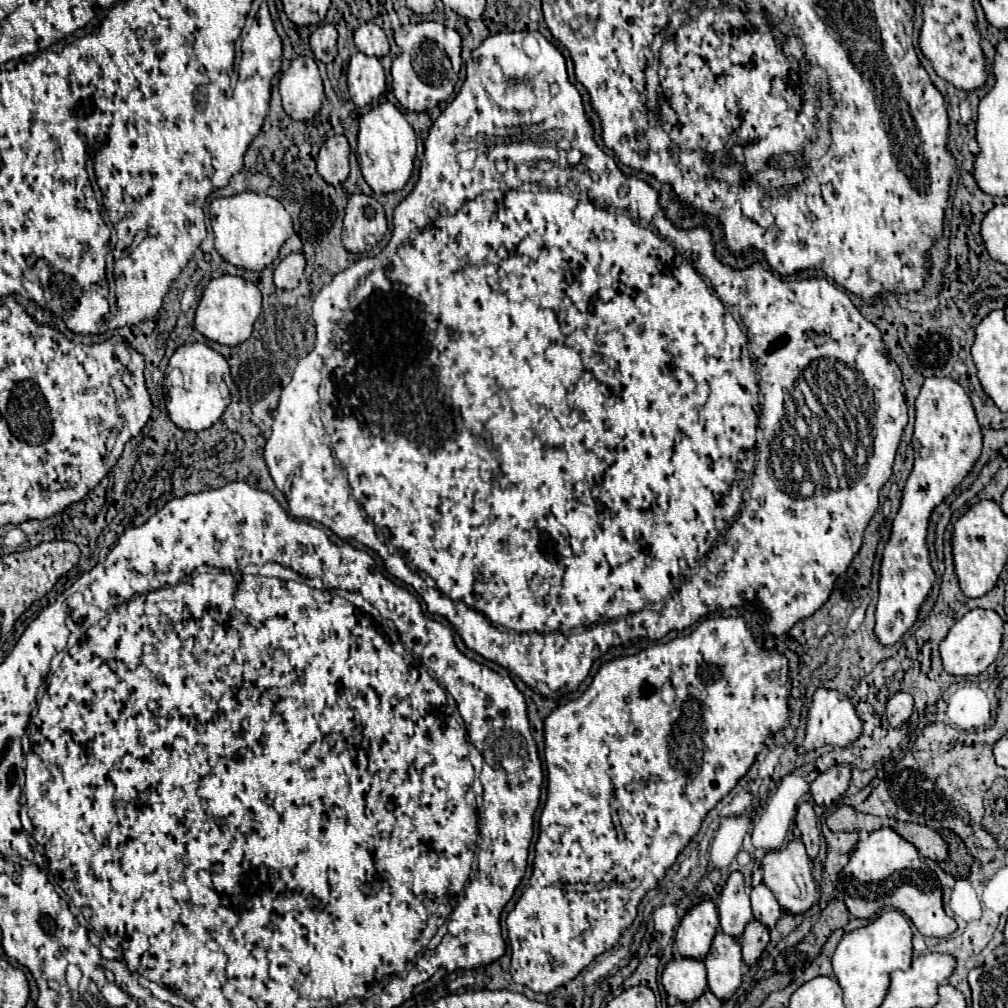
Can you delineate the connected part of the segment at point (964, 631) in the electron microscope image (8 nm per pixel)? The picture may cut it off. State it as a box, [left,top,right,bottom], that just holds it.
[940,609,1004,675]

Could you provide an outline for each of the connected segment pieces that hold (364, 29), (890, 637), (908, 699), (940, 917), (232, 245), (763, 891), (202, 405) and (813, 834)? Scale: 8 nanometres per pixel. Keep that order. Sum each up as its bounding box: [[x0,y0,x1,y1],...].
[[354,21,390,57],[876,377,982,645],[886,691,914,727],[836,827,956,937],[210,191,292,271],[750,883,780,927],[166,343,230,431],[796,801,820,859]]

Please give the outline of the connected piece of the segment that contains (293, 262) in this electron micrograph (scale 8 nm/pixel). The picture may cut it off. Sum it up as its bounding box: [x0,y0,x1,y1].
[274,253,306,289]

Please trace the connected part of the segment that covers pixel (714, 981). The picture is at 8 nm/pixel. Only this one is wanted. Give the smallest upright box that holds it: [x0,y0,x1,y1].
[704,929,742,999]

